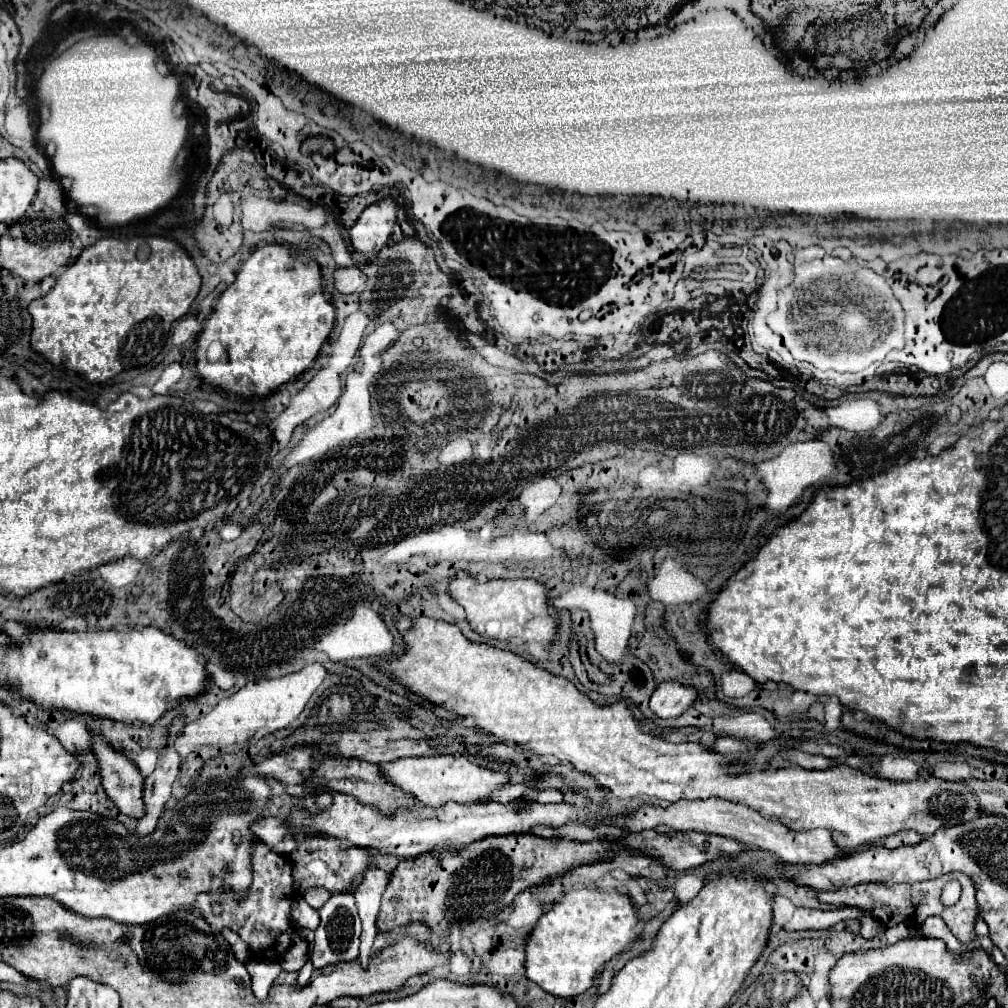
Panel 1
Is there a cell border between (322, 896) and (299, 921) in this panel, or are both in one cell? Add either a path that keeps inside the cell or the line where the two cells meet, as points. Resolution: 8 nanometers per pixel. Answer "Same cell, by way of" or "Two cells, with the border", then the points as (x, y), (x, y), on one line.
Two cells, with the border (299, 896), (301, 898), (304, 898), (304, 901), (307, 901), (312, 907), (315, 907), (317, 910), (319, 910)

